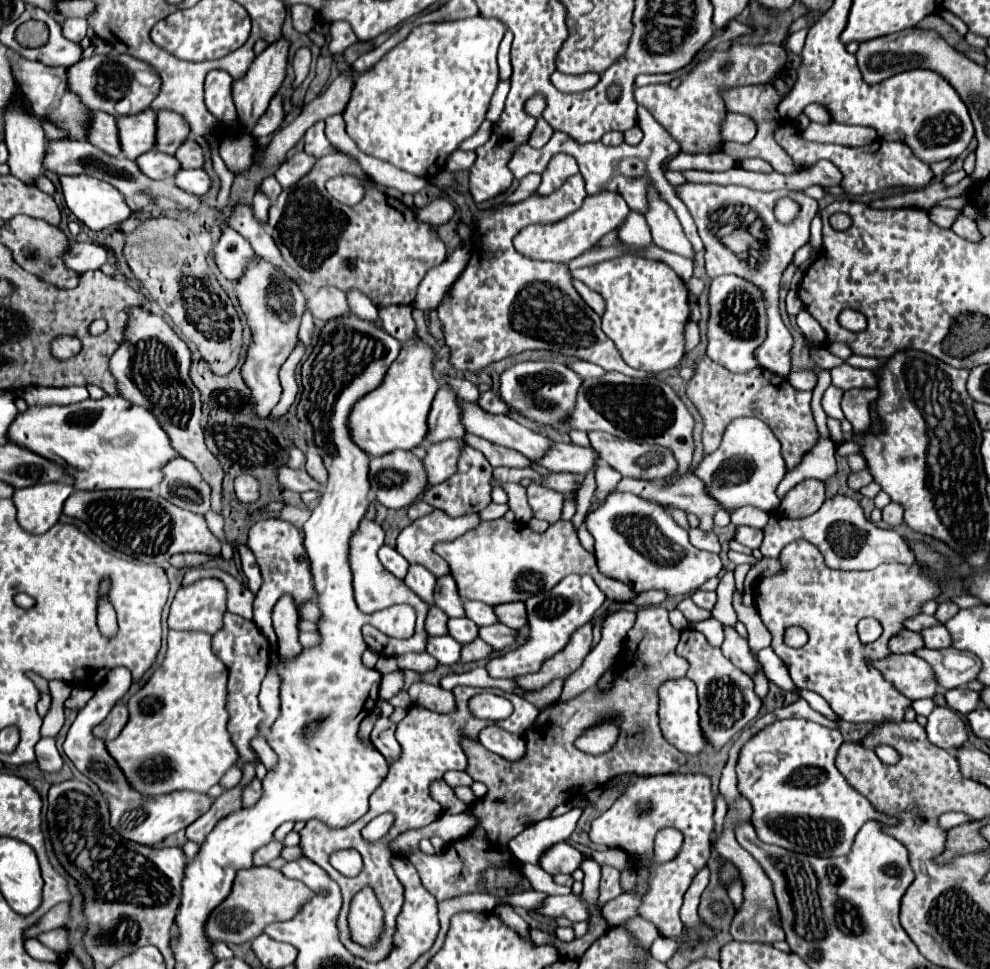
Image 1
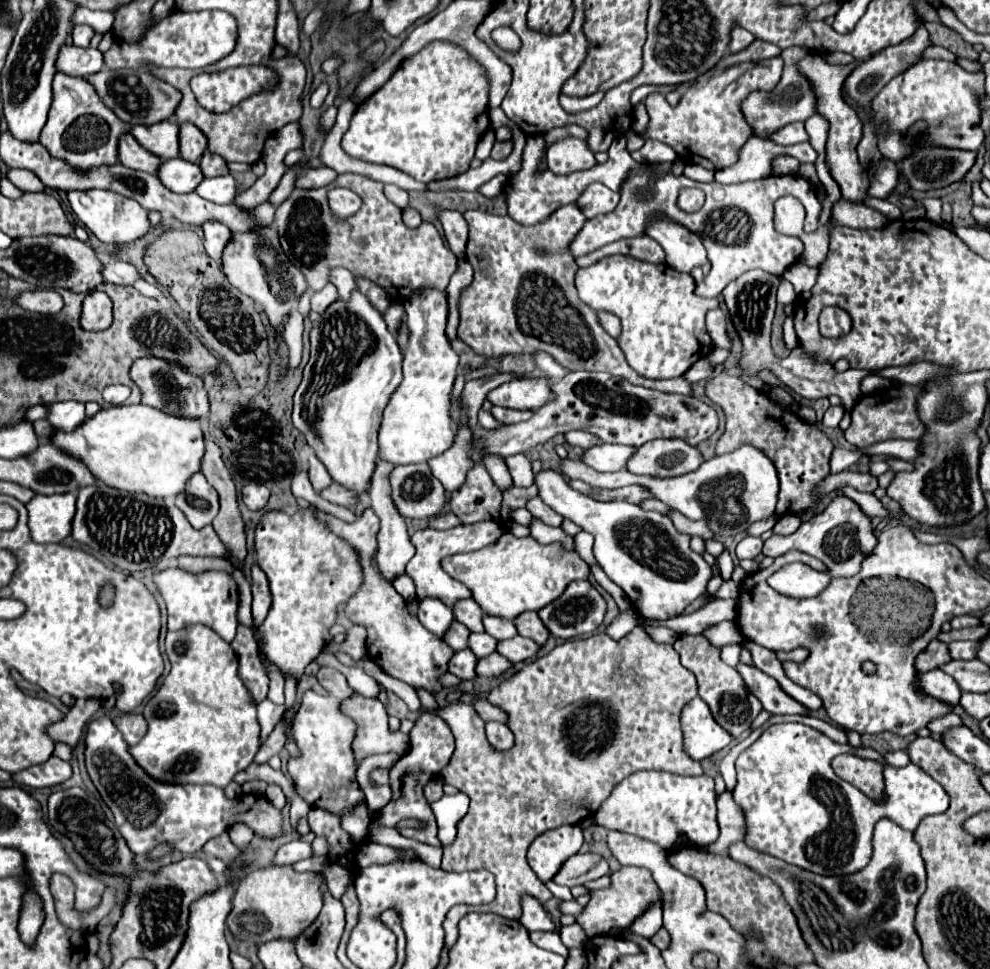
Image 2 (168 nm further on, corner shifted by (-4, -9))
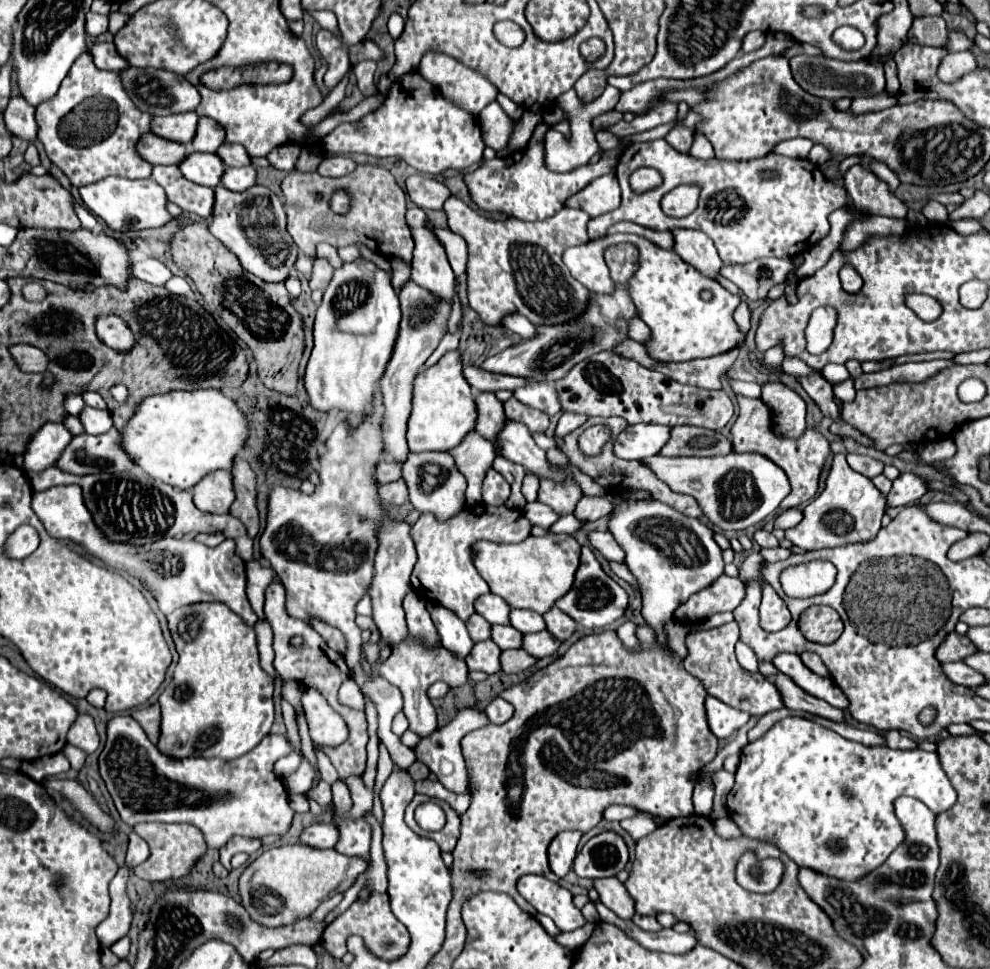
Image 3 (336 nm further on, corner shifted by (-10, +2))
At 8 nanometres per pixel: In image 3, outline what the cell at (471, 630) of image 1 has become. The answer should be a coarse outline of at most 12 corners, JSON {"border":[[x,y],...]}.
{"border":[[492,625],[490,639],[500,649],[518,649],[522,633],[512,625]]}

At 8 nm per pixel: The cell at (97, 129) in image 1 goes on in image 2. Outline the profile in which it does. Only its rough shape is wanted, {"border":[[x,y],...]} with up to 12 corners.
{"border":[[132,134],[120,136],[120,164],[156,174],[162,160]]}

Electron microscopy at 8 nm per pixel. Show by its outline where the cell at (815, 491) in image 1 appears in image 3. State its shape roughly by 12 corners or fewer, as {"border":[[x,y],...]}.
{"border":[[848,455],[848,463],[854,471],[868,479],[880,475],[882,461]]}

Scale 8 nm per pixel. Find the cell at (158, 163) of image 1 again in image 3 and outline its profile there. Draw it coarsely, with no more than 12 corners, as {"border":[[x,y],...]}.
{"border":[[190,153],[178,167],[188,181],[216,187],[226,169],[214,153]]}

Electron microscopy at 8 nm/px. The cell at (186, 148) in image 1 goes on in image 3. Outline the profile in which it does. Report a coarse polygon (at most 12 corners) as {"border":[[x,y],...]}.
{"border":[[222,143],[218,157],[226,167],[250,165],[250,155],[242,145]]}

